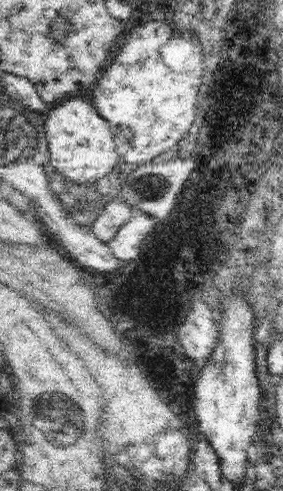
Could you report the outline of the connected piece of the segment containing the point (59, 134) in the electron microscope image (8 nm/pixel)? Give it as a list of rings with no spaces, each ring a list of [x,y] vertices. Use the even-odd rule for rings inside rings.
[[[89,93],[81,96],[74,96],[51,109],[46,113],[47,142],[50,151],[50,163],[52,170],[67,175],[73,181],[95,181],[97,177],[101,179],[103,175],[111,173],[113,167],[117,165],[119,154],[115,153],[115,133],[112,125],[95,108],[95,103]]]

